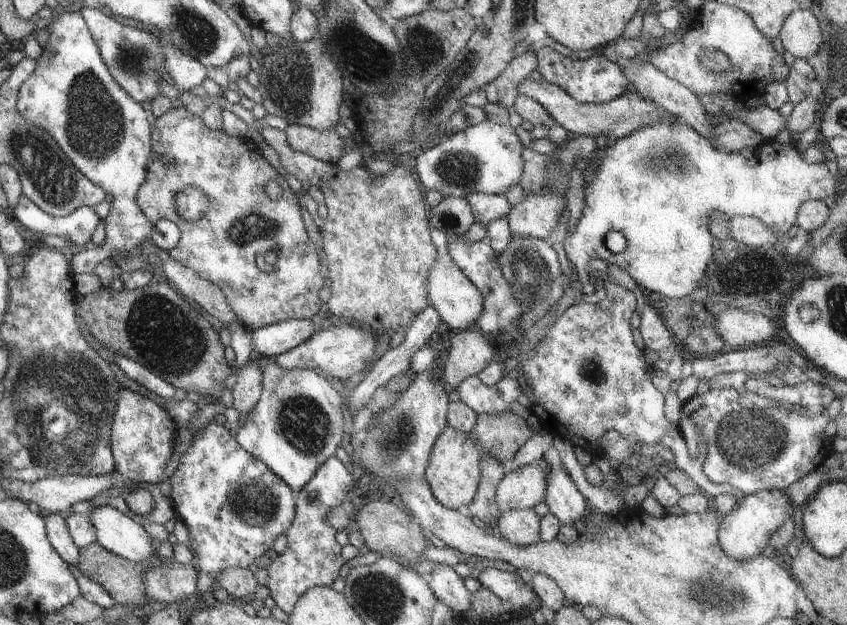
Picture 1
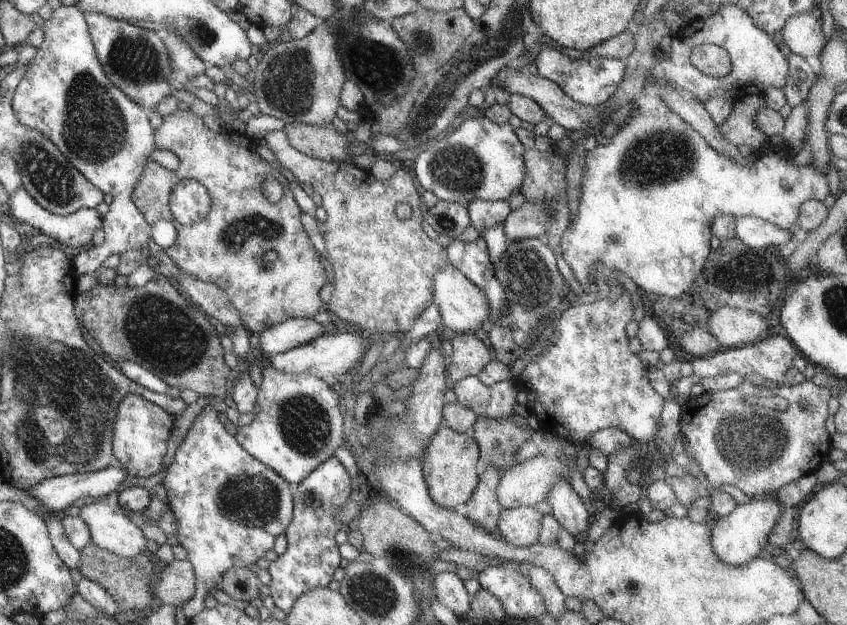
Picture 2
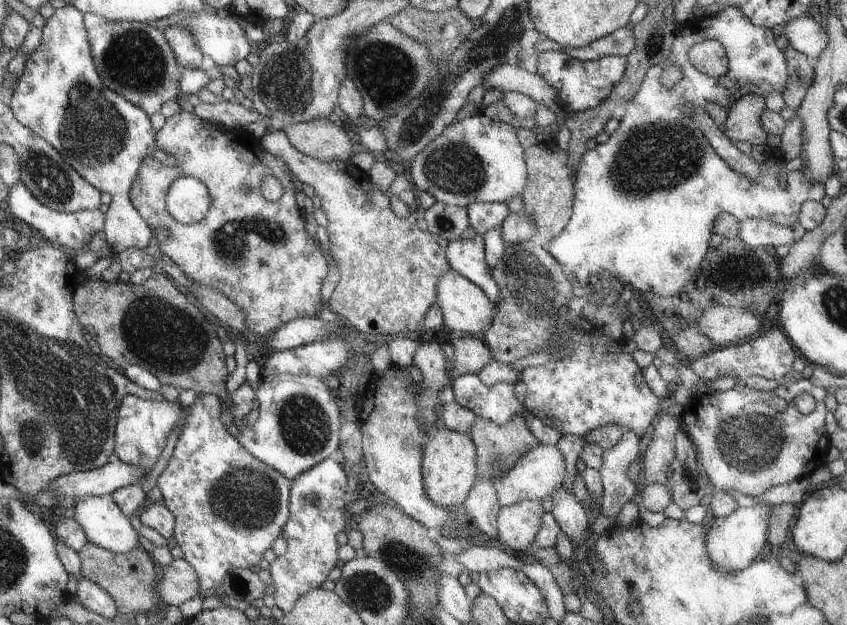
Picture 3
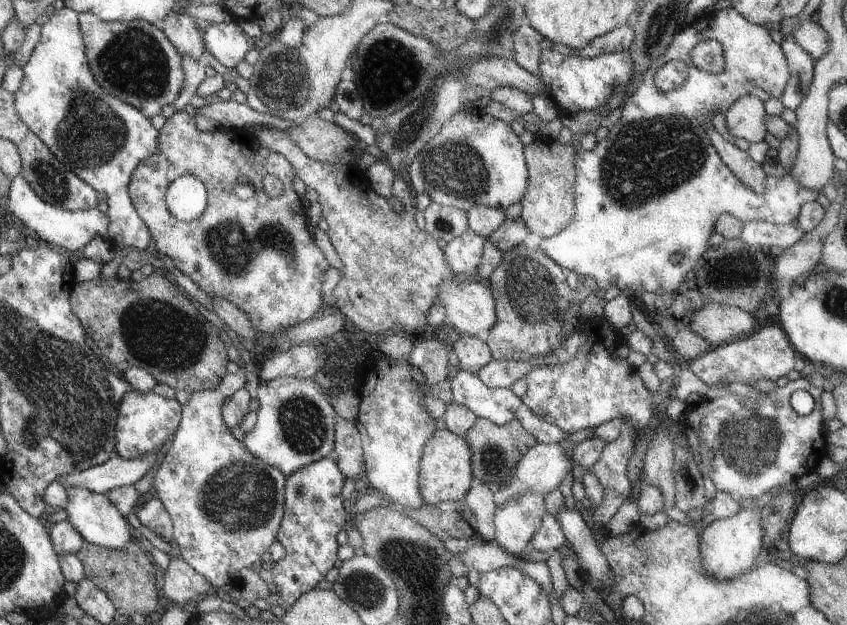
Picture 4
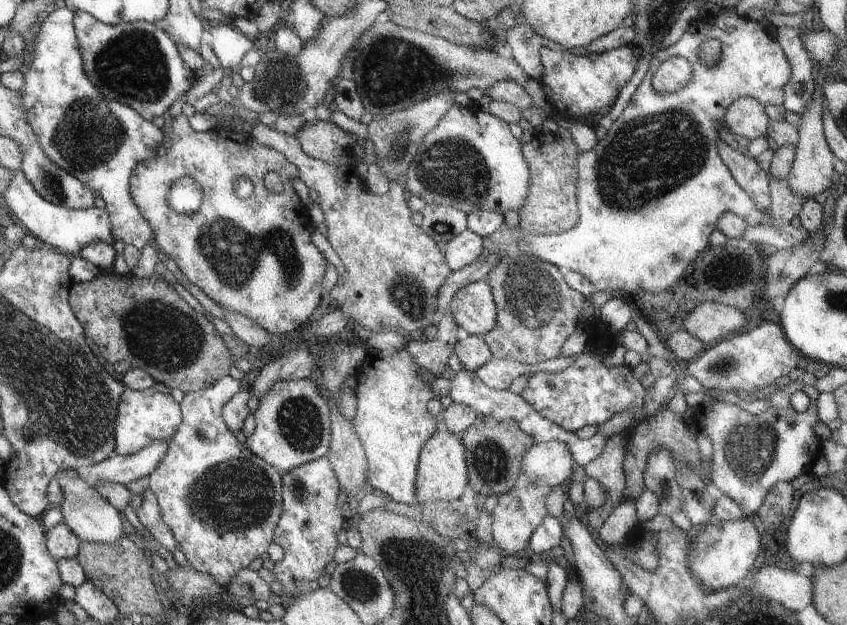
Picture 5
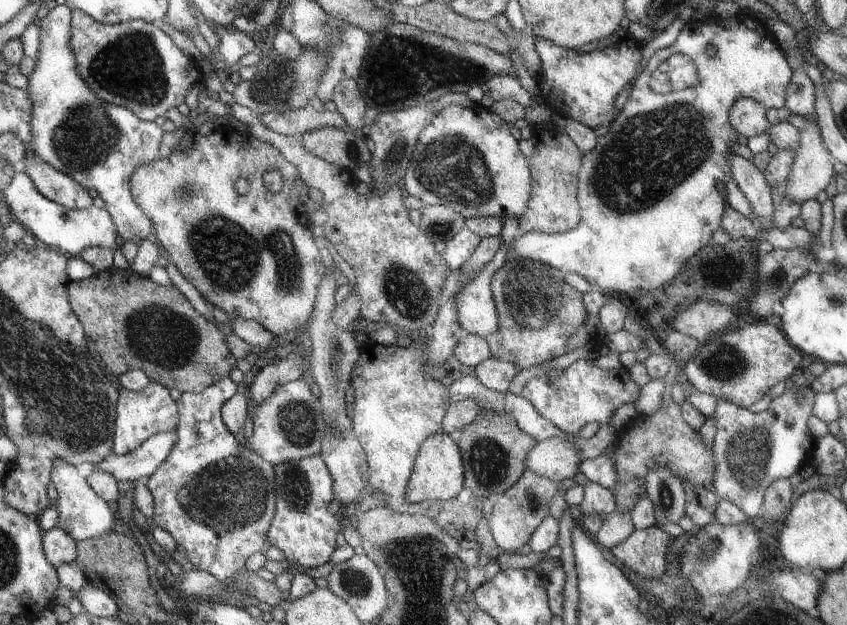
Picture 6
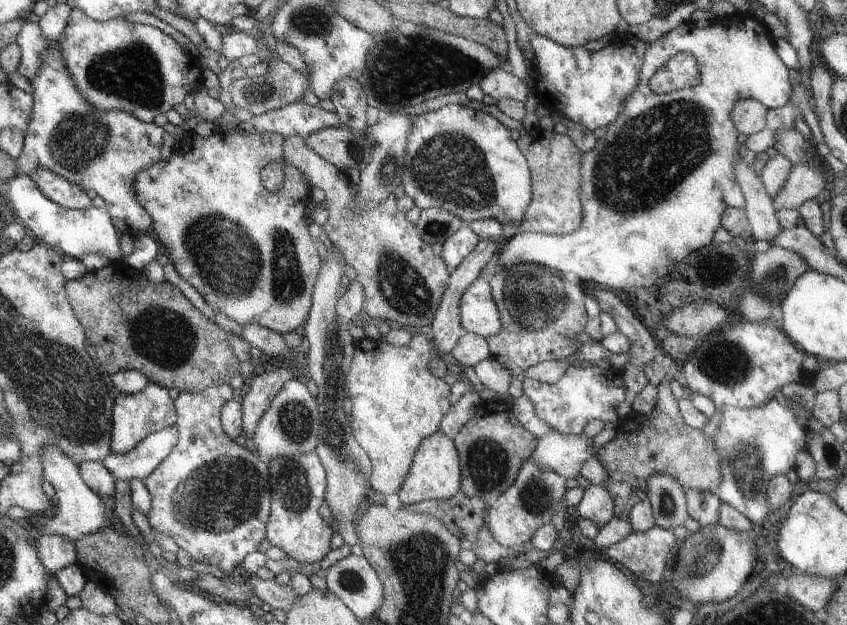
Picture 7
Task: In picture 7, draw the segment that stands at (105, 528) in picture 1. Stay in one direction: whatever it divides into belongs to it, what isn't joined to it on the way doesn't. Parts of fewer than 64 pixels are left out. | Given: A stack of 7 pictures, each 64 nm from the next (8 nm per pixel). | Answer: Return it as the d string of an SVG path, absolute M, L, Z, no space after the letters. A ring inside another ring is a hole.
M45 448L45 452L41 454L41 462L43 462L43 480L47 480L53 488L55 488L55 502L53 502L53 510L49 520L41 526L37 524L37 518L33 518L33 528L37 532L37 536L47 534L47 536L63 536L69 538L71 542L75 542L77 538L83 538L87 534L95 534L101 528L109 526L105 514L103 514L103 500L85 486L85 482L79 476L79 466L65 454L59 452L59 448Z

